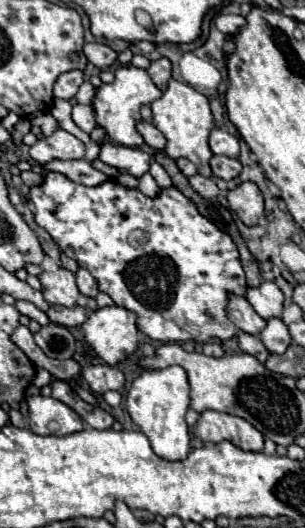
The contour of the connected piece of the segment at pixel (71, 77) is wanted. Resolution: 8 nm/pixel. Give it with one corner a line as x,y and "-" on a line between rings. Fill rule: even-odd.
72,70
72,72
58,76
58,80
54,84
54,98
62,98
62,100
74,98
74,94
78,92
78,86
82,82
84,82
84,74
80,70

